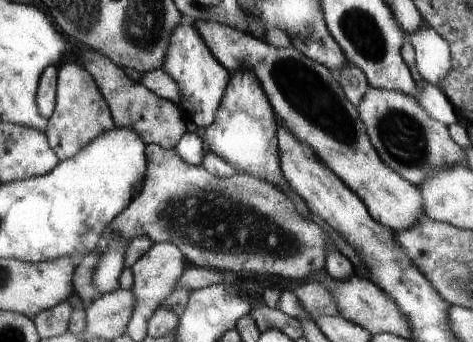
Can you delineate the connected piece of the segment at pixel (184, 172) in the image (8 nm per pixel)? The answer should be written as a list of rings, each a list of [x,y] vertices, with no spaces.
[[[148,144],[145,153],[148,169],[140,193],[133,197],[128,207],[104,229],[97,247],[80,257],[77,262],[74,289],[85,307],[99,299],[102,294],[94,284],[94,274],[112,236],[116,236],[116,243],[121,246],[126,246],[139,236],[147,236],[153,243],[172,243],[185,254],[191,266],[217,270],[225,275],[255,273],[310,281],[314,274],[325,272],[328,249],[335,247],[333,239],[317,223],[301,214],[294,201],[281,188],[242,171],[229,177],[218,178],[215,174],[209,173],[207,168],[191,165],[180,158],[175,148],[164,150],[160,145]]]

